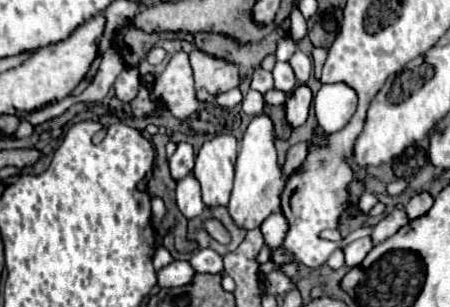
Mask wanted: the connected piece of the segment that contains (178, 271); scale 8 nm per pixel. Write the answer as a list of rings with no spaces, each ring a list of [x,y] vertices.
[[[175,260],[157,272],[157,282],[161,288],[173,288],[173,286],[189,284],[193,276],[195,276],[195,270],[193,266],[189,266],[189,262]]]

